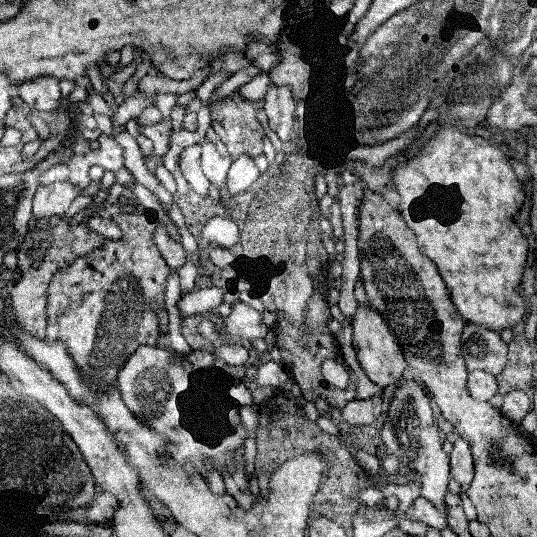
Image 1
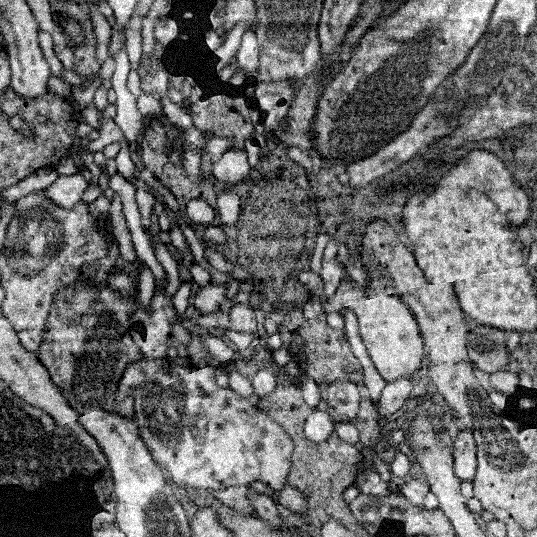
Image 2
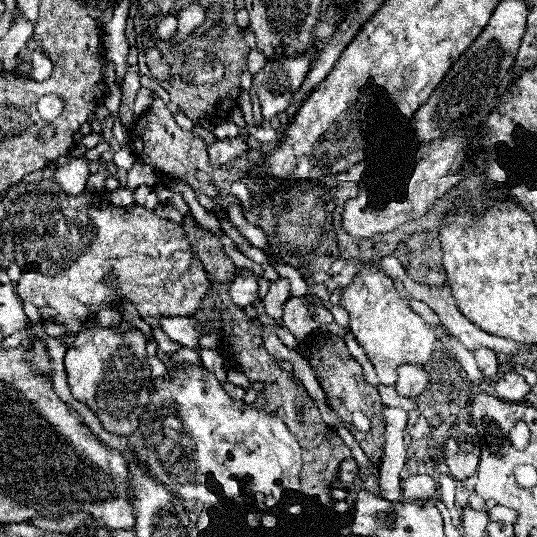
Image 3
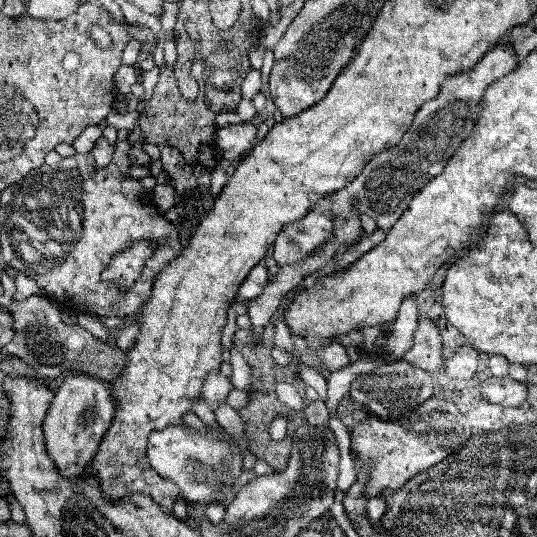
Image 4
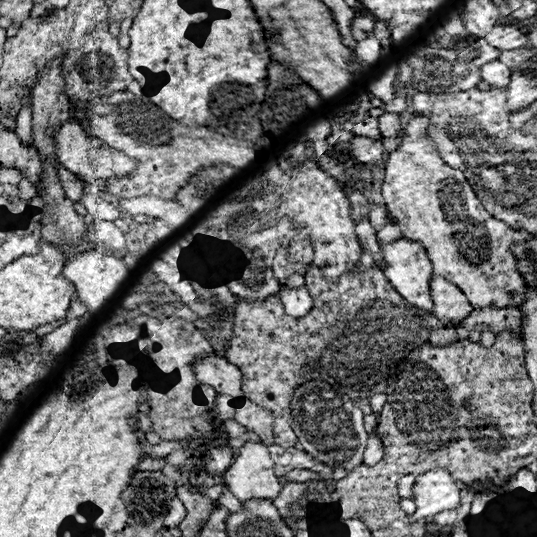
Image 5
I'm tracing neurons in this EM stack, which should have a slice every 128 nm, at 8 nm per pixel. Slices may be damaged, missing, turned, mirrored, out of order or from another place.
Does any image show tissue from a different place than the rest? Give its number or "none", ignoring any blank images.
5

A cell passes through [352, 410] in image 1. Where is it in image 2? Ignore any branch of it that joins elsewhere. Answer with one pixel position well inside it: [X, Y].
[396, 394]

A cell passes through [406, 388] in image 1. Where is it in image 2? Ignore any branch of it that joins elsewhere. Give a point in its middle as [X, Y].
[436, 457]

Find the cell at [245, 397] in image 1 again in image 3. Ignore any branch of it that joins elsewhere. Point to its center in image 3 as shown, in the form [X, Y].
[236, 378]

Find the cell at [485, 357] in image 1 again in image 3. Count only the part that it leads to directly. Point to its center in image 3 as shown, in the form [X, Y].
[487, 360]

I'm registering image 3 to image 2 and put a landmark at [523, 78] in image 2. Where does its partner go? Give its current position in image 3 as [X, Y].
[521, 74]

